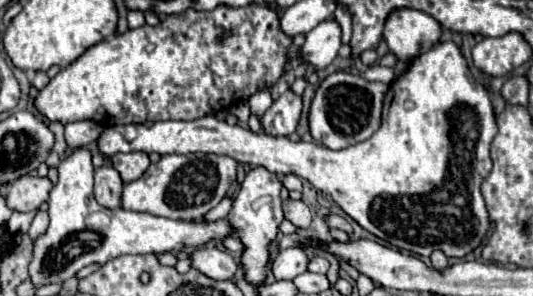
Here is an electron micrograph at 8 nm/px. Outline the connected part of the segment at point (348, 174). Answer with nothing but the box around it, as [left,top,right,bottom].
[98,43,496,257]

